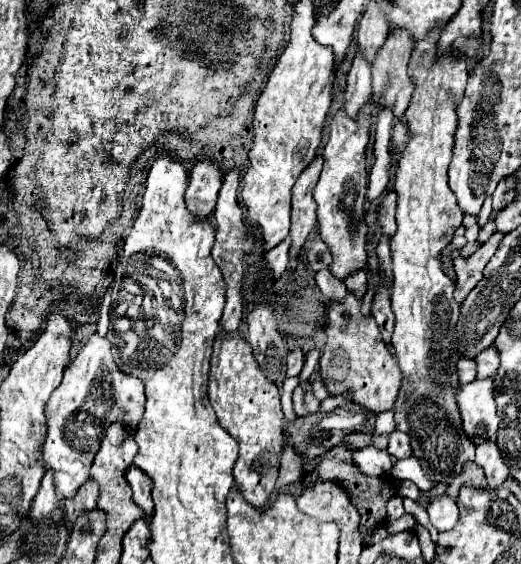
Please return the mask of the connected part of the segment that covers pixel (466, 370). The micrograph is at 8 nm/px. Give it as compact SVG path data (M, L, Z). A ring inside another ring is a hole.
M460 358L458 360L458 376L460 376L460 386L472 382L476 378L476 360L474 358Z

